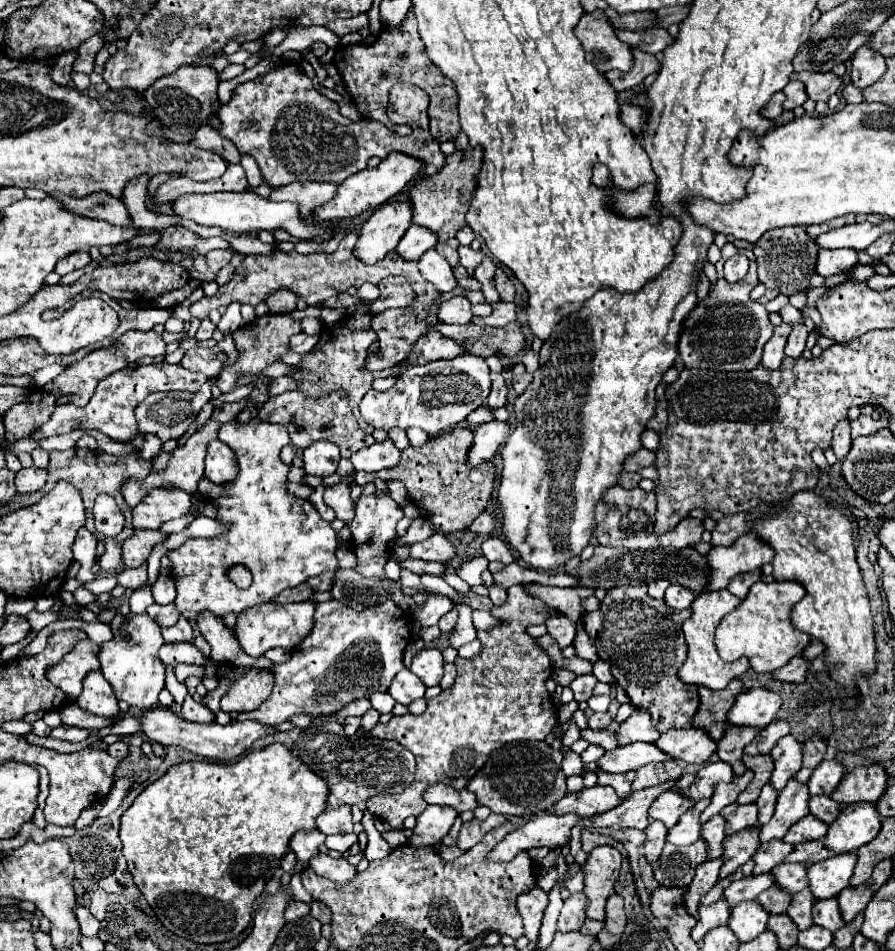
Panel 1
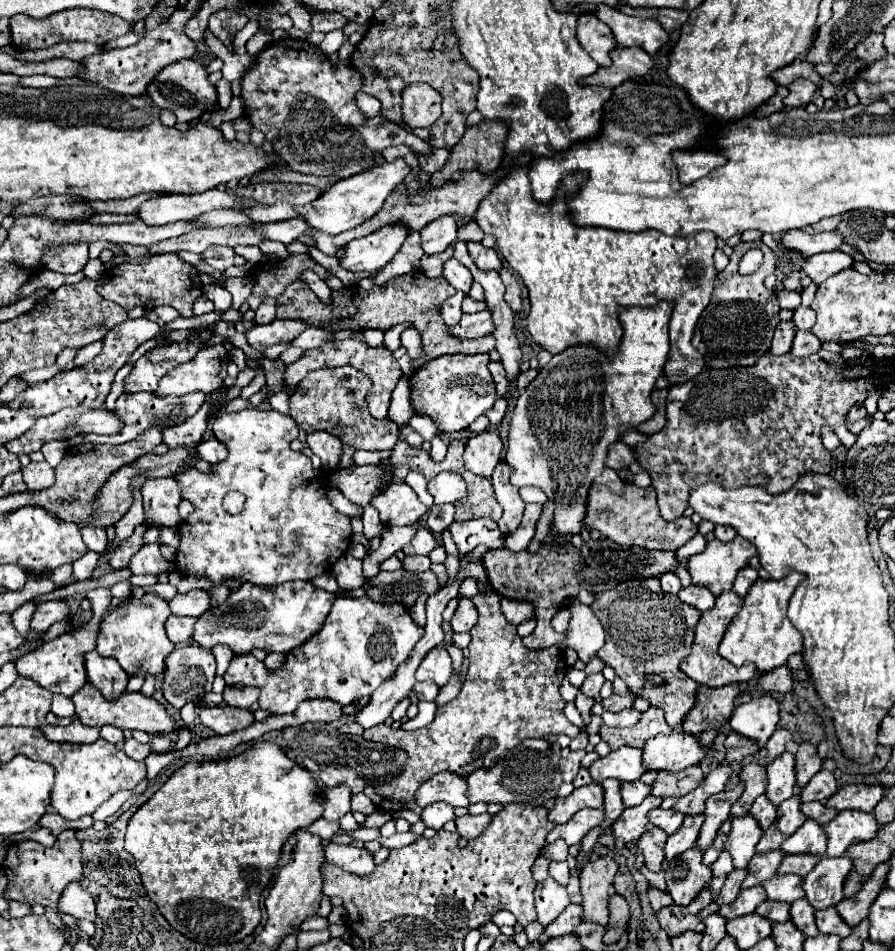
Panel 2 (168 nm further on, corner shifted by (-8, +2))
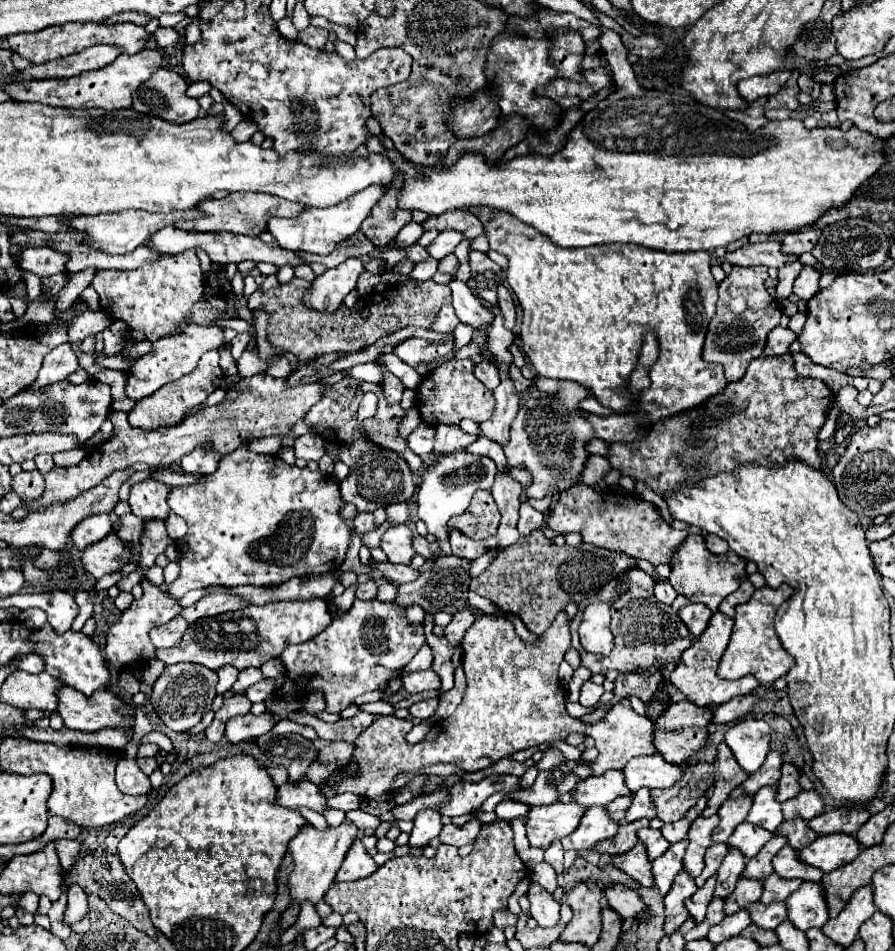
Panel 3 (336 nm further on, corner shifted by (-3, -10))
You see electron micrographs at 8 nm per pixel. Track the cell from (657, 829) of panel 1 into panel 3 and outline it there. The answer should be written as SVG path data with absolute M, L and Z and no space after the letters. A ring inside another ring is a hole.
M638 842L630 852L618 854L612 858L614 866L618 866L622 872L626 872L630 878L640 882L642 886L654 886L652 878L652 864L646 854L646 846Z

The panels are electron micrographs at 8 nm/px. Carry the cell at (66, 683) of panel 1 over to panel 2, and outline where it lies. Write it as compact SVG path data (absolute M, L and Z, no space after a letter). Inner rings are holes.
M97 588L97 590L91 590L87 592L87 598L91 602L91 608L93 608L93 618L89 624L85 624L81 630L77 632L67 632L67 634L61 634L57 636L55 640L43 644L39 650L19 658L15 662L15 668L17 668L17 674L23 676L23 678L31 678L35 684L47 688L49 692L53 694L63 694L63 696L73 696L85 682L87 682L87 676L85 676L85 664L83 664L83 654L93 650L95 648L95 638L97 638L97 630L99 630L99 624L101 624L101 616L103 612L107 612L109 604L111 604L111 592L109 588Z

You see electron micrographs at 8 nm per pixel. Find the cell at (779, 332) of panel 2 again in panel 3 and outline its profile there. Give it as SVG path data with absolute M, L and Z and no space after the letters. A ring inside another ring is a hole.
M774 328L768 336L768 342L766 342L766 348L764 348L764 354L768 356L784 356L788 354L788 346L796 340L796 334L790 330L790 328Z

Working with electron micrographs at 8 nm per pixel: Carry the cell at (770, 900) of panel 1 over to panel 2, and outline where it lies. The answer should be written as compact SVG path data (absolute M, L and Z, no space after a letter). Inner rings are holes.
M765 900L763 904L757 906L755 910L759 916L767 918L769 922L787 922L789 920L789 906L781 902L769 902Z

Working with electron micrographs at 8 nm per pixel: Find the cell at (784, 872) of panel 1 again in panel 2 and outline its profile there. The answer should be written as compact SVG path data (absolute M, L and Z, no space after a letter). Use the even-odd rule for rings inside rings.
M783 874L783 876L773 876L771 880L761 884L767 892L767 900L773 902L787 902L793 904L795 900L803 898L805 892L801 888L801 878L799 876L791 876L791 874Z

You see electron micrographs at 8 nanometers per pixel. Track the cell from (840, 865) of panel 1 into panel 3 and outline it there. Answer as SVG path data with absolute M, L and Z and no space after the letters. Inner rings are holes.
M804 882L786 898L786 906L792 924L804 932L808 928L822 928L830 918L822 882Z

